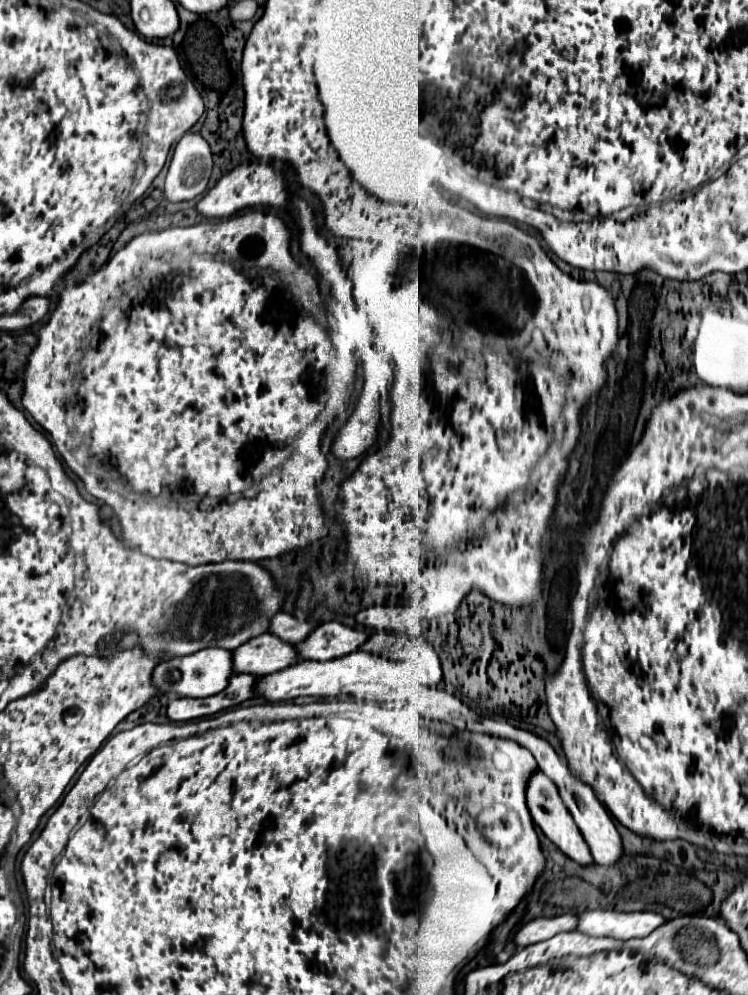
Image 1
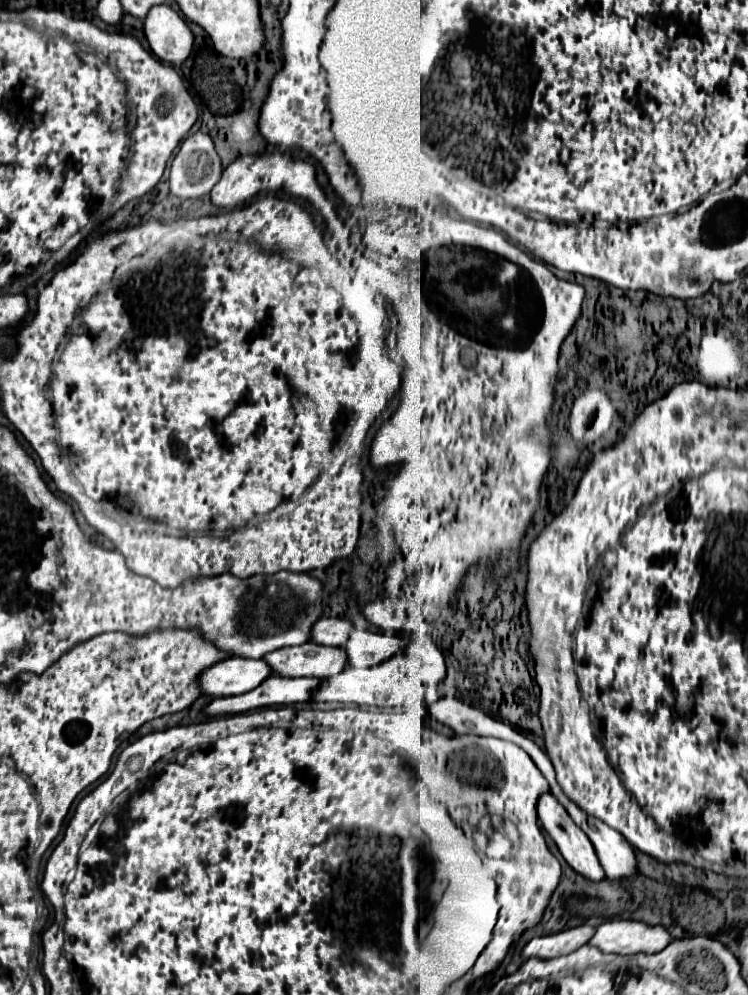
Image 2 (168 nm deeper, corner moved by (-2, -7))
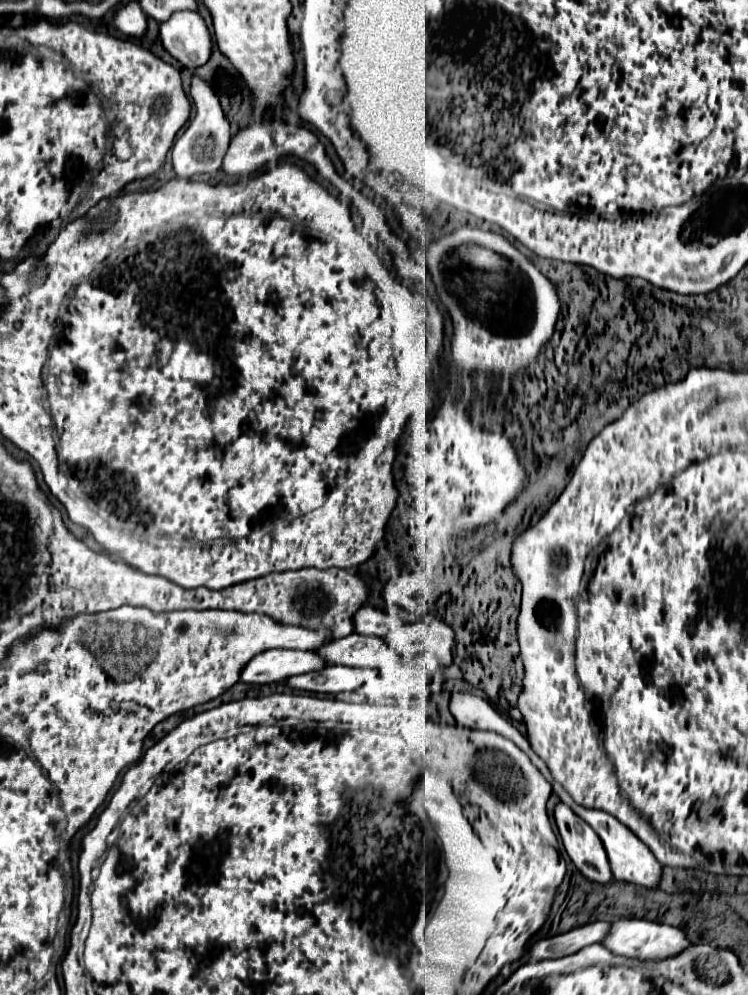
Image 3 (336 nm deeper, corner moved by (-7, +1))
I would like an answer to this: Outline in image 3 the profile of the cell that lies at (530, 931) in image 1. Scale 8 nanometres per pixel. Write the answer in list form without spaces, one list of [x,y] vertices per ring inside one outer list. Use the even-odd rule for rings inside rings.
[[[597,921],[597,923],[571,929],[569,933],[563,933],[563,935],[541,939],[531,947],[531,957],[535,961],[541,961],[541,959],[559,959],[563,955],[573,955],[587,945],[601,943],[609,935],[607,933],[609,929],[611,929],[609,923]]]

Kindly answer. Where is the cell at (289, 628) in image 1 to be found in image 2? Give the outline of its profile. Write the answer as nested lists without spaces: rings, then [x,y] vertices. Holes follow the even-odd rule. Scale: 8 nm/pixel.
[[[322,617],[316,621],[310,629],[310,641],[318,645],[328,645],[328,647],[338,647],[344,637],[352,631],[352,623],[346,619],[334,619],[334,617]]]

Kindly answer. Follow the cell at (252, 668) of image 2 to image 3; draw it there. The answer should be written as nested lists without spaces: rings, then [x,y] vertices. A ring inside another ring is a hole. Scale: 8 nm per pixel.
[[[269,649],[259,653],[249,661],[245,673],[241,673],[243,683],[277,683],[293,675],[303,675],[311,671],[321,671],[327,667],[327,661],[317,653],[305,651],[287,651],[287,649]]]

